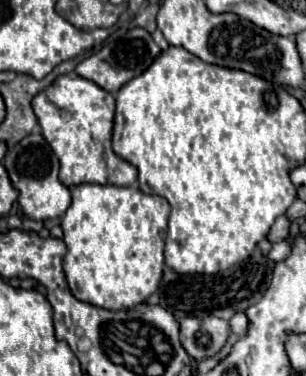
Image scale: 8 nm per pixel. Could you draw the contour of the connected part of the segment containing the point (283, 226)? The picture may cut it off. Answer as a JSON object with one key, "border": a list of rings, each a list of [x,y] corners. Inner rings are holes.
{"border":[[[286,216],[276,218],[276,222],[272,224],[272,228],[270,228],[270,232],[268,232],[266,238],[270,242],[282,242],[282,240],[286,240],[288,238],[288,226],[290,226],[290,220]]]}

